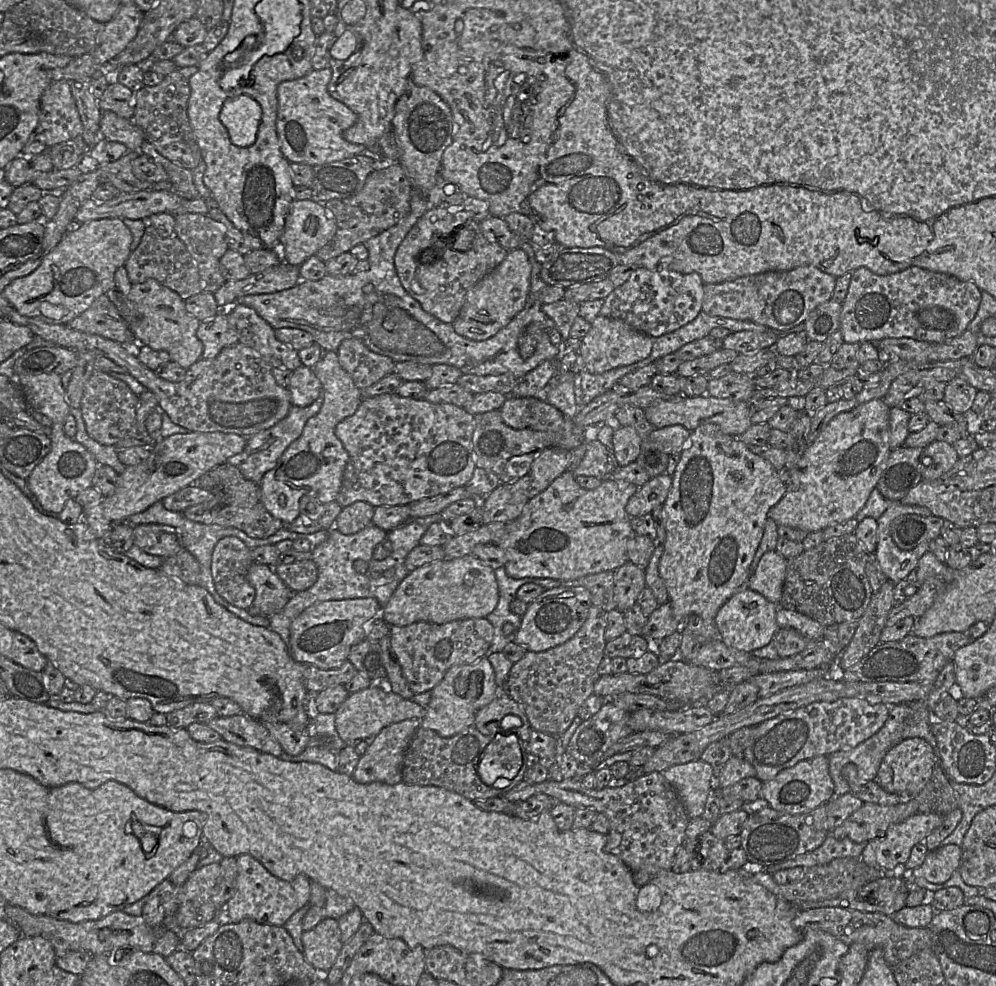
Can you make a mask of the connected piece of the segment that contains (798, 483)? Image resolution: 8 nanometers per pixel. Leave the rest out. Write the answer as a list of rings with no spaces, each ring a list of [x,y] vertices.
[[[874,399],[857,404],[853,409],[836,415],[817,438],[809,444],[797,465],[789,472],[780,471],[780,477],[786,484],[784,497],[773,506],[768,517],[776,524],[806,531],[823,531],[825,528],[855,518],[864,507],[872,490],[886,467],[891,448],[889,445],[890,407],[884,399]]]

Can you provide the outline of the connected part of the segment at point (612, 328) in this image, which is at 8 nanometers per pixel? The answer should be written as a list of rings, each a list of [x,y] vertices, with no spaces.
[[[599,314],[581,339],[579,354],[584,361],[584,370],[591,374],[600,374],[645,359],[650,355],[652,346],[652,337],[649,335],[635,330],[622,320]]]

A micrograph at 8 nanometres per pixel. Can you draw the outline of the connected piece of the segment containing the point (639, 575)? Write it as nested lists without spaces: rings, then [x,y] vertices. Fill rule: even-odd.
[[[629,560],[614,571],[616,609],[625,612],[637,601],[646,587],[645,570]]]

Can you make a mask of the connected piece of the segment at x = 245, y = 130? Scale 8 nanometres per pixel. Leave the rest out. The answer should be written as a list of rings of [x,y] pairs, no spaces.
[[[242,94],[228,98],[220,112],[231,141],[240,147],[251,146],[257,139],[262,108],[251,96]]]

